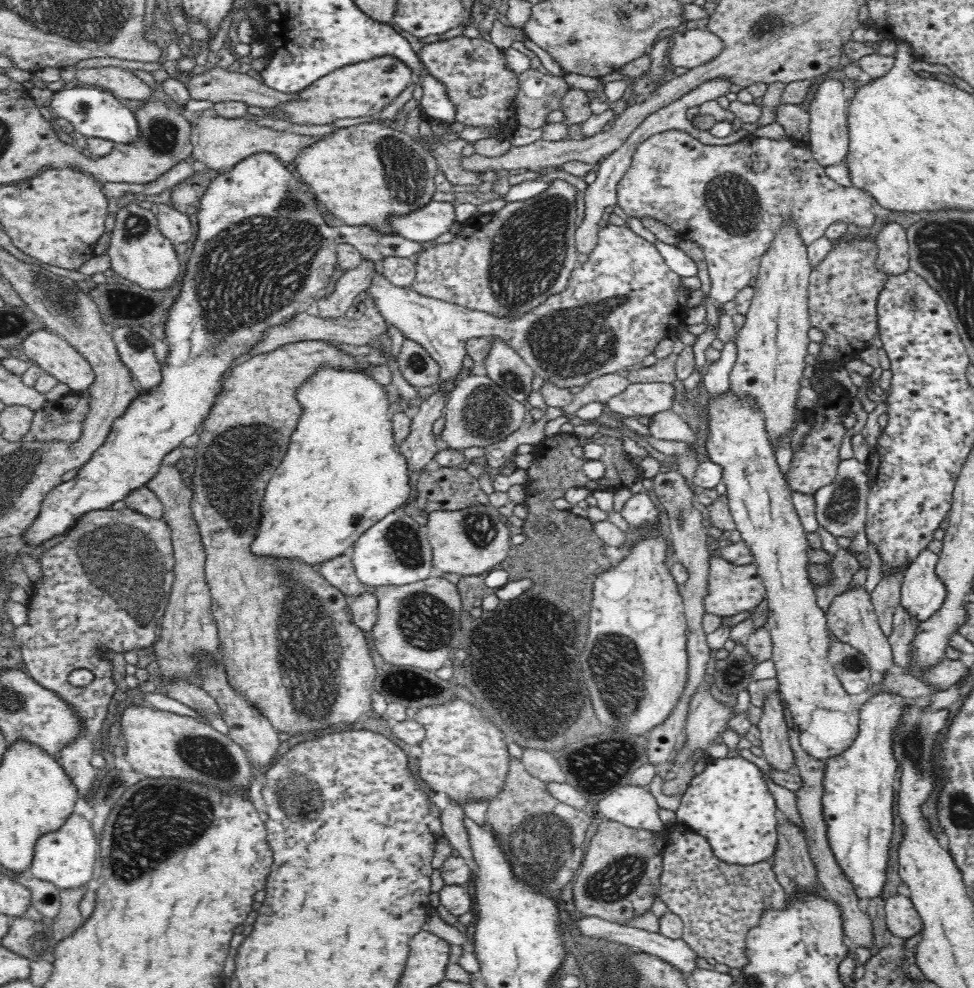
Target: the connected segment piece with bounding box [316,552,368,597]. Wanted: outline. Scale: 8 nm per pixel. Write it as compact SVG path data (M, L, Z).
M350 552L334 556L318 564L318 571L332 586L340 589L346 597L358 596L368 588L360 582L353 567Z

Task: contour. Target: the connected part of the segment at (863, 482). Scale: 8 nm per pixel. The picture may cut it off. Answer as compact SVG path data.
M854 457L842 459L834 480L818 488L813 494L815 516L819 526L836 538L839 536L846 536L851 540L855 538L865 526L868 492L870 492L870 479L867 463L860 462Z

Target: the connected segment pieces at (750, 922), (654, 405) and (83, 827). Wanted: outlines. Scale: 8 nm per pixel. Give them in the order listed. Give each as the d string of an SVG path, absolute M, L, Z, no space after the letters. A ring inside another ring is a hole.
M678 822L670 825L669 844L662 854L659 899L683 922L682 939L688 947L711 962L742 968L746 957L746 932L758 924L762 910L784 908L787 892L778 882L770 862L740 866L714 857L704 837Z
M631 383L624 392L612 396L604 402L607 413L621 414L623 417L652 416L668 411L674 402L672 384Z
M72 812L58 830L43 834L35 843L35 852L28 875L47 880L59 888L78 888L78 886L89 885L92 882L94 860L98 852L99 842L94 836L91 822L82 815Z

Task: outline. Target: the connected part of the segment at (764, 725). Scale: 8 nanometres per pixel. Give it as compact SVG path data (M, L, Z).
M778 690L767 693L763 698L763 712L759 724L763 757L778 771L790 771L794 764L789 738L793 734L785 722L785 706Z

